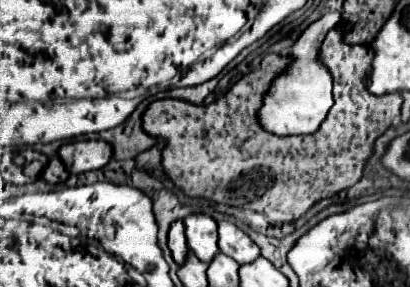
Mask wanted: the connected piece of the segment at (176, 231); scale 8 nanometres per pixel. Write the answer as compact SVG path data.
M177 220L171 224L171 230L169 230L169 250L173 254L173 260L181 266L185 264L187 260L187 254L189 254L189 248L185 244L185 228L183 228L183 222Z

